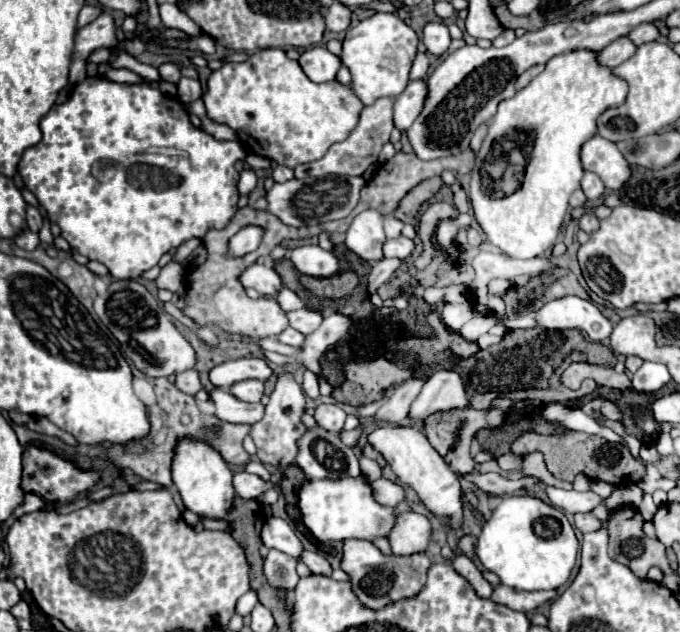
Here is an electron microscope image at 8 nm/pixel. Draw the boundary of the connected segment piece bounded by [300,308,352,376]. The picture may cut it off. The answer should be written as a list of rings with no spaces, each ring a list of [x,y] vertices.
[[[326,308],[324,310],[324,322],[310,336],[306,336],[306,342],[302,344],[302,350],[300,350],[302,364],[308,370],[312,370],[312,372],[316,372],[320,376],[320,364],[318,364],[318,360],[324,356],[324,352],[326,352],[328,346],[332,346],[340,338],[348,336],[350,324],[352,324],[350,318],[340,316],[336,310]]]

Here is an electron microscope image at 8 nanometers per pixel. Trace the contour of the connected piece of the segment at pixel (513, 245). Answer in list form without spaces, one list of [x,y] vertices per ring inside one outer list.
[[[574,50],[554,56],[544,72],[540,72],[526,88],[512,98],[500,102],[498,116],[492,118],[476,159],[485,160],[492,144],[514,131],[524,131],[534,138],[529,141],[530,152],[524,179],[511,195],[502,198],[482,194],[478,174],[470,182],[470,202],[476,222],[486,234],[486,240],[498,246],[508,258],[534,258],[552,250],[568,212],[568,200],[580,188],[584,166],[580,148],[598,132],[598,116],[606,108],[618,108],[626,100],[626,80],[614,76],[612,68],[598,64],[598,52]]]

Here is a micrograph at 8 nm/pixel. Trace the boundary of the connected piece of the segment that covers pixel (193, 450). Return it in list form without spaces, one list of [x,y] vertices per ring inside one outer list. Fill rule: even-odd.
[[[188,438],[178,442],[172,460],[172,478],[174,486],[182,496],[184,506],[194,514],[212,520],[222,520],[222,516],[230,512],[230,504],[236,496],[232,488],[232,472],[228,464],[222,460],[222,456],[216,450],[212,450],[206,442],[192,442]]]

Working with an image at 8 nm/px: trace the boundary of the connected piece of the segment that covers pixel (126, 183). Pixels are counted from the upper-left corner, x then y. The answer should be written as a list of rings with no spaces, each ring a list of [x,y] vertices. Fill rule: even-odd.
[[[88,76],[84,82],[78,82],[72,90],[72,96],[58,106],[52,106],[50,112],[40,120],[40,130],[42,130],[42,140],[40,144],[28,148],[18,164],[18,172],[26,184],[26,188],[36,196],[36,200],[44,206],[44,210],[48,212],[50,222],[58,224],[62,230],[62,238],[82,256],[88,256],[90,260],[98,260],[102,264],[108,266],[110,274],[118,280],[128,280],[128,278],[138,278],[144,270],[152,268],[158,264],[160,256],[166,254],[168,250],[180,246],[182,242],[190,240],[190,238],[202,238],[208,230],[216,228],[224,228],[228,224],[228,220],[236,214],[238,210],[238,170],[234,168],[234,164],[238,160],[246,158],[246,152],[242,148],[240,142],[220,142],[216,138],[212,138],[210,134],[206,134],[200,128],[194,128],[188,120],[186,110],[182,108],[180,100],[174,96],[166,96],[162,94],[158,88],[150,88],[148,84],[118,84],[112,82],[104,76]],[[152,146],[168,146],[168,148],[176,148],[182,154],[178,156],[164,156],[164,154],[152,154],[146,148]]]

